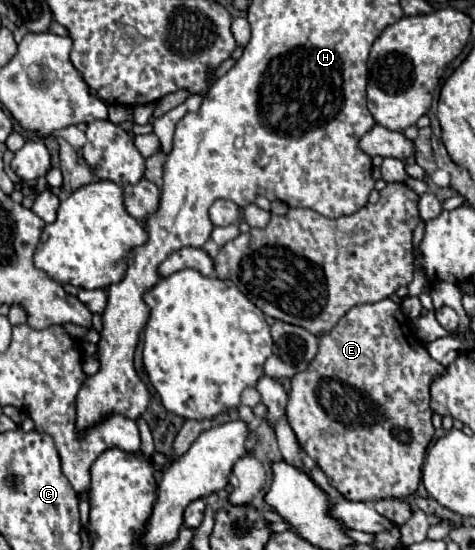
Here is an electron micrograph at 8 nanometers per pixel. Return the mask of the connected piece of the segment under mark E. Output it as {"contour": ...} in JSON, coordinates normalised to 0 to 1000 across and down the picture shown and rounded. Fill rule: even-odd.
{"contour":[[[821,542],[787,549],[787,553],[758,553],[737,560],[737,567],[728,567],[728,575],[720,575],[720,582],[682,611],[669,615],[674,636],[665,644],[665,651],[648,662],[648,669],[640,676],[627,676],[623,684],[615,684],[615,702],[611,702],[611,716],[606,716],[606,738],[602,738],[602,760],[606,771],[615,775],[632,811],[644,818],[648,829],[657,829],[674,851],[682,855],[695,884],[703,884],[728,909],[737,913],[796,913],[796,909],[813,909],[813,905],[851,905],[876,895],[884,869],[888,869],[888,844],[897,833],[897,818],[914,796],[914,775],[909,775],[909,749],[905,749],[905,691],[914,691],[914,684],[922,684],[922,676],[935,673],[935,665],[926,665],[922,658],[905,655],[893,625],[876,615],[876,607],[867,604],[863,593],[863,578],[846,567],[846,556],[825,549]]]}

